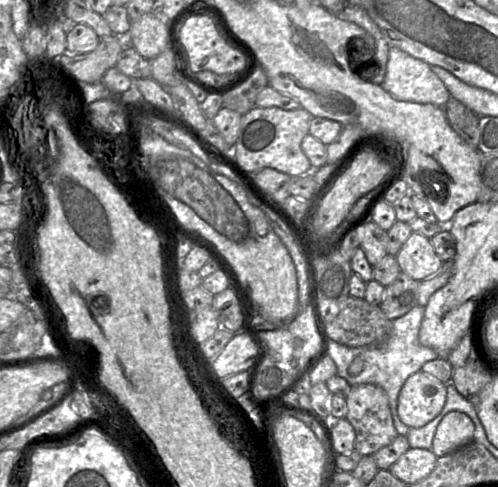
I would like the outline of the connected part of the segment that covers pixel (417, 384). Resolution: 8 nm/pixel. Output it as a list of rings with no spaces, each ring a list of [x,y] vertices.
[[[418,371],[401,388],[397,401],[399,418],[409,428],[423,427],[439,415],[446,397],[445,383]]]

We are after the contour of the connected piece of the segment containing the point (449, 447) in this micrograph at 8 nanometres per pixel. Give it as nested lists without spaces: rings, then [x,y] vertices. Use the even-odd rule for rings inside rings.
[[[450,411],[437,426],[431,450],[437,457],[450,454],[473,442],[474,430],[474,423],[468,415]]]

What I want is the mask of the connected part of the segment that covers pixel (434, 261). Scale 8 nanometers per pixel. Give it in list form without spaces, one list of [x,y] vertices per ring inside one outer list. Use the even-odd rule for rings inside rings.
[[[416,232],[411,233],[395,258],[400,271],[417,281],[434,276],[444,263],[430,239]]]

